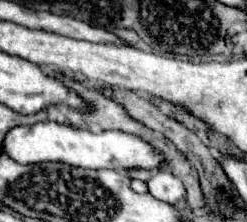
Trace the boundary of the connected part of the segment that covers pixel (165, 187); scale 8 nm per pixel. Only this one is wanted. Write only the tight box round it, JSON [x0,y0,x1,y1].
[147,172,187,204]

